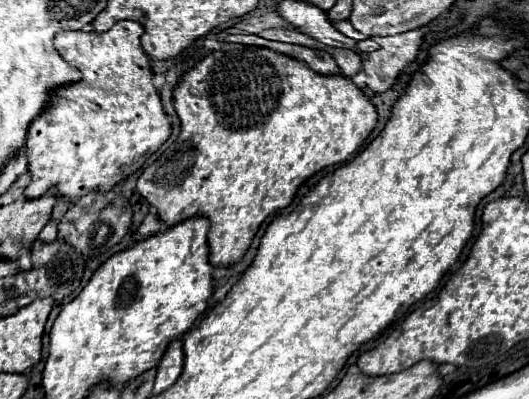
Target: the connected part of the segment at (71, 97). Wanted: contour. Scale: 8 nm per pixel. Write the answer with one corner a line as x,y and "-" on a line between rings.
123,20
103,34
77,30
55,36
57,52
63,56
63,60
67,60
83,74
83,80
79,84
59,88
53,96
51,106
31,124
27,132
25,152
31,172
31,184
25,188
27,198
35,200
55,188
55,196
63,196
71,204
75,204
81,196
93,190
109,192
121,180
137,172
145,164
145,160
155,154
171,136
171,124
153,86
149,58
141,48
141,34
143,24

